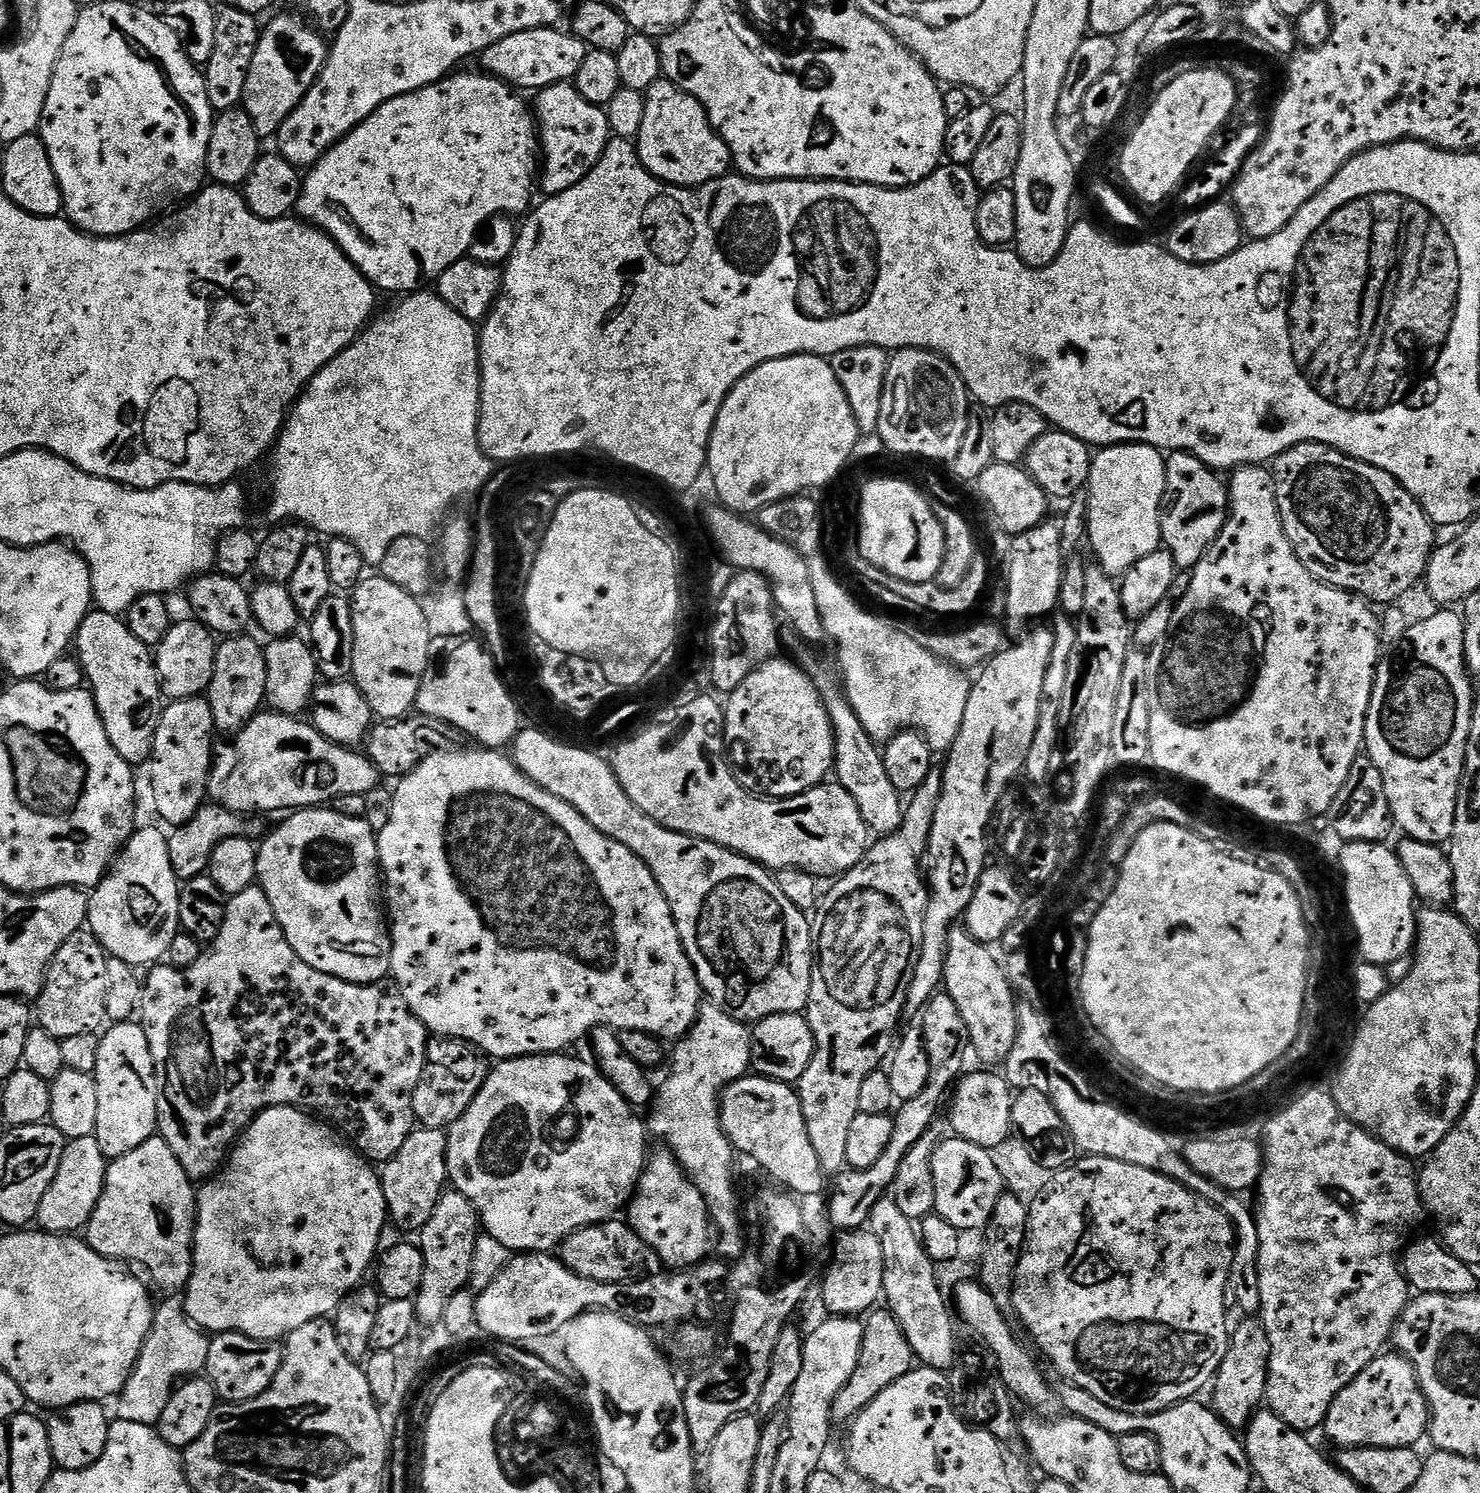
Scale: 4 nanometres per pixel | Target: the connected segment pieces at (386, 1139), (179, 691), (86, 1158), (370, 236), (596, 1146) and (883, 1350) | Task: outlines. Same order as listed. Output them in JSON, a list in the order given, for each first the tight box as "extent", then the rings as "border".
[{"extent":[138,886,430,1182],"border":[[[259,886],[247,888],[242,890],[242,894],[228,897],[228,909],[222,922],[222,930],[218,938],[211,940],[201,951],[194,966],[156,966],[149,972],[152,973],[149,974],[148,980],[146,976],[142,984],[138,1016],[142,1021],[146,1042],[150,1042],[150,1054],[156,1067],[156,1090],[160,1093],[156,1127],[159,1136],[170,1146],[170,1150],[174,1150],[174,1158],[182,1162],[182,1170],[186,1170],[186,1174],[194,1182],[207,1181],[224,1167],[230,1149],[244,1135],[244,1129],[250,1127],[256,1115],[265,1112],[267,1108],[311,1110],[317,1117],[331,1122],[337,1133],[346,1137],[347,1143],[351,1144],[365,1160],[376,1166],[387,1164],[394,1158],[394,1154],[398,1154],[398,1150],[402,1150],[402,1142],[406,1142],[406,1138],[414,1130],[414,1090],[418,1086],[424,1065],[430,1060],[428,1027],[413,1014],[410,1006],[406,1006],[406,998],[402,998],[395,982],[351,984],[342,978],[322,974],[322,970],[314,970],[314,966],[306,966],[306,962],[302,962],[302,958],[294,954],[294,946],[286,942],[286,934],[282,926],[278,926],[278,918],[274,918],[274,906],[270,906],[270,898],[266,898],[266,894]]]},{"extent":[154,619,217,702],"border":[[[177,619],[166,638],[162,638],[160,645],[154,649],[156,673],[160,679],[160,695],[168,702],[204,696],[214,678],[217,637],[199,620],[187,619]]]},{"extent":[35,1136,109,1236],"border":[[[95,1136],[67,1141],[62,1150],[62,1162],[58,1162],[58,1174],[54,1174],[50,1190],[46,1190],[46,1194],[42,1194],[42,1202],[38,1202],[35,1223],[39,1231],[59,1236],[83,1233],[98,1206],[98,1198],[102,1198],[109,1163]]]},{"extent":[294,71,538,294],"border":[[[483,71],[460,72],[449,74],[437,84],[431,84],[411,92],[405,96],[394,98],[386,102],[370,118],[366,118],[346,138],[342,138],[324,155],[316,164],[307,169],[300,186],[300,197],[296,203],[294,212],[301,220],[321,228],[330,239],[336,243],[358,266],[358,270],[381,293],[400,292],[396,294],[411,294],[419,292],[425,286],[439,280],[454,262],[465,259],[470,250],[470,242],[474,234],[490,218],[501,214],[524,214],[529,211],[532,200],[532,188],[534,192],[534,172],[532,176],[532,163],[538,160],[538,129],[534,123],[534,112],[523,100],[521,93],[512,85],[499,80],[497,76],[490,76]]]},{"extent":[447,1054,650,1254],"border":[[[549,1054],[547,1056],[519,1056],[516,1060],[499,1061],[489,1071],[484,1085],[478,1090],[469,1108],[456,1123],[447,1129],[448,1133],[448,1179],[455,1191],[461,1192],[480,1216],[483,1231],[487,1235],[498,1238],[502,1246],[508,1248],[509,1253],[519,1254],[521,1252],[547,1252],[559,1249],[560,1244],[574,1230],[582,1230],[586,1226],[601,1224],[613,1219],[616,1212],[625,1207],[636,1191],[636,1184],[640,1181],[640,1175],[644,1172],[644,1165],[650,1155],[648,1148],[649,1133],[646,1124],[638,1117],[637,1109],[626,1103],[622,1094],[614,1090],[610,1083],[595,1063],[584,1060],[575,1060],[572,1054]]]},{"extent":[832,1310,914,1425],"border":[[[873,1310],[867,1313],[863,1325],[862,1354],[858,1358],[858,1366],[854,1370],[854,1374],[850,1374],[850,1382],[846,1382],[846,1386],[842,1386],[842,1394],[838,1394],[838,1398],[834,1398],[832,1418],[837,1425],[844,1423],[847,1425],[855,1420],[863,1408],[870,1406],[870,1402],[874,1402],[874,1398],[878,1398],[878,1394],[882,1394],[882,1390],[886,1390],[886,1386],[890,1386],[898,1378],[911,1372],[914,1367],[910,1342],[906,1342],[906,1338],[901,1336],[900,1321],[894,1318],[892,1312]]]}]

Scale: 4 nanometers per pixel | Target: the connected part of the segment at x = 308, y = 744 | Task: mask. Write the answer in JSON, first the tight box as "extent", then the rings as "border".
{"extent":[208,710,382,814],"border":[[[261,710],[256,713],[255,718],[248,725],[231,737],[232,740],[224,749],[215,753],[210,778],[208,779],[208,796],[211,803],[221,804],[226,810],[249,814],[248,812],[280,812],[279,814],[288,814],[293,810],[301,808],[319,808],[321,806],[331,805],[332,801],[342,798],[342,794],[362,794],[365,796],[370,790],[381,787],[382,777],[380,772],[374,766],[374,762],[368,759],[363,751],[345,748],[342,744],[335,744],[327,740],[323,734],[318,731],[311,722],[304,718],[295,716],[284,716],[281,712],[271,710]]]}

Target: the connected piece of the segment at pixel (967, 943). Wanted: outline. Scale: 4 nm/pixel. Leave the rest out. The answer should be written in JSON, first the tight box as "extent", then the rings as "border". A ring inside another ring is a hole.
{"extent":[942,927,1018,1066],"border":[[[953,927],[948,936],[948,957],[942,985],[943,991],[948,993],[961,1012],[971,1051],[974,1054],[976,1051],[984,1066],[996,1066],[992,1064],[999,1060],[1000,1063],[1007,1061],[1016,1037],[1018,1011],[1017,993],[1008,980],[1005,965],[992,957],[992,951],[989,945],[976,941],[963,927]]]}

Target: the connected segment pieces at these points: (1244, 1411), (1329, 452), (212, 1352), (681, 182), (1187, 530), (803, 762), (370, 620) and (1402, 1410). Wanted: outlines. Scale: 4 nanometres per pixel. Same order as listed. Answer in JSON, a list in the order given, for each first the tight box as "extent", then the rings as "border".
[{"extent":[1213,1318,1270,1429],"border":[[[1256,1318],[1243,1320],[1236,1332],[1231,1333],[1227,1353],[1213,1379],[1215,1384],[1213,1409],[1230,1428],[1247,1429],[1252,1416],[1265,1403],[1264,1391],[1269,1358],[1270,1342],[1263,1323]]]},{"extent":[1270,444,1438,606],"border":[[[1296,444],[1271,461],[1270,471],[1276,487],[1276,501],[1282,518],[1282,526],[1286,530],[1286,538],[1290,538],[1290,546],[1294,546],[1302,566],[1306,566],[1306,570],[1310,570],[1310,574],[1314,574],[1314,578],[1318,578],[1324,584],[1329,584],[1331,588],[1341,588],[1356,596],[1362,596],[1376,606],[1395,605],[1416,583],[1419,585],[1423,581],[1424,574],[1428,571],[1428,559],[1432,557],[1438,544],[1437,529],[1422,510],[1420,503],[1395,478],[1386,474],[1386,470],[1378,470],[1366,462],[1358,462],[1354,458],[1342,454],[1336,448],[1328,448],[1325,444]]]},{"extent":[206,1332,284,1404],"border":[[[222,1332],[213,1335],[208,1342],[208,1367],[206,1369],[206,1379],[214,1386],[217,1397],[221,1401],[230,1404],[241,1404],[250,1398],[258,1398],[274,1382],[274,1374],[282,1366],[284,1357],[283,1343],[275,1340],[255,1340],[249,1336],[244,1336],[240,1332]]]},{"extent":[634,78,733,188],"border":[[[661,78],[644,93],[644,109],[642,110],[642,126],[634,137],[636,152],[640,156],[642,166],[652,176],[657,176],[664,184],[676,184],[680,188],[697,188],[699,184],[709,184],[712,180],[720,180],[729,175],[733,167],[732,155],[722,142],[722,138],[714,130],[710,118],[706,114],[704,104],[698,102],[686,90],[682,90],[669,80]]]},{"extent":[1160,452,1228,570],"border":[[[1189,452],[1167,453],[1164,461],[1166,466],[1166,490],[1164,502],[1160,509],[1160,543],[1163,551],[1169,552],[1174,558],[1177,569],[1191,570],[1196,567],[1206,554],[1206,550],[1222,534],[1222,526],[1228,520],[1228,486],[1222,479],[1219,480],[1217,473],[1208,468],[1196,456]]]},{"extent":[724,658,836,798],"border":[[[773,658],[758,666],[738,690],[727,693],[724,704],[724,739],[729,745],[744,747],[744,764],[748,767],[739,773],[738,779],[747,792],[761,798],[797,796],[816,788],[829,779],[836,763],[836,739],[815,679],[798,665],[780,659]]]},{"extent":[350,574,433,722],"border":[[[379,574],[362,579],[351,593],[350,599],[354,614],[354,670],[351,679],[372,707],[373,717],[384,722],[399,722],[416,707],[418,690],[426,674],[433,641],[430,630],[427,629],[423,603],[402,586],[395,585]]]},{"extent":[1322,1354,1430,1449],"border":[[[1381,1354],[1374,1362],[1370,1362],[1370,1366],[1366,1366],[1366,1370],[1362,1370],[1362,1374],[1358,1374],[1358,1378],[1346,1385],[1338,1398],[1334,1398],[1324,1419],[1322,1432],[1336,1443],[1337,1449],[1411,1448],[1419,1445],[1423,1436],[1425,1439],[1430,1428],[1430,1413],[1424,1391],[1416,1377],[1416,1368],[1402,1355],[1388,1355]]]}]

